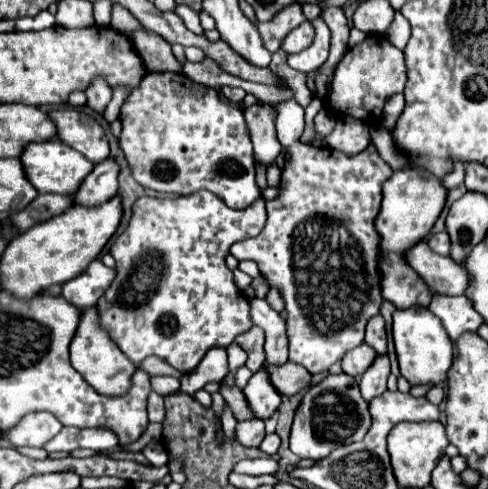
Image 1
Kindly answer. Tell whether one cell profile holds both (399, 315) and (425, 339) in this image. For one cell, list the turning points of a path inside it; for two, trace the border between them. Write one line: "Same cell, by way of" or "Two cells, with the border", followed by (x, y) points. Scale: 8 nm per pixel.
Same cell, by way of (417, 325)

